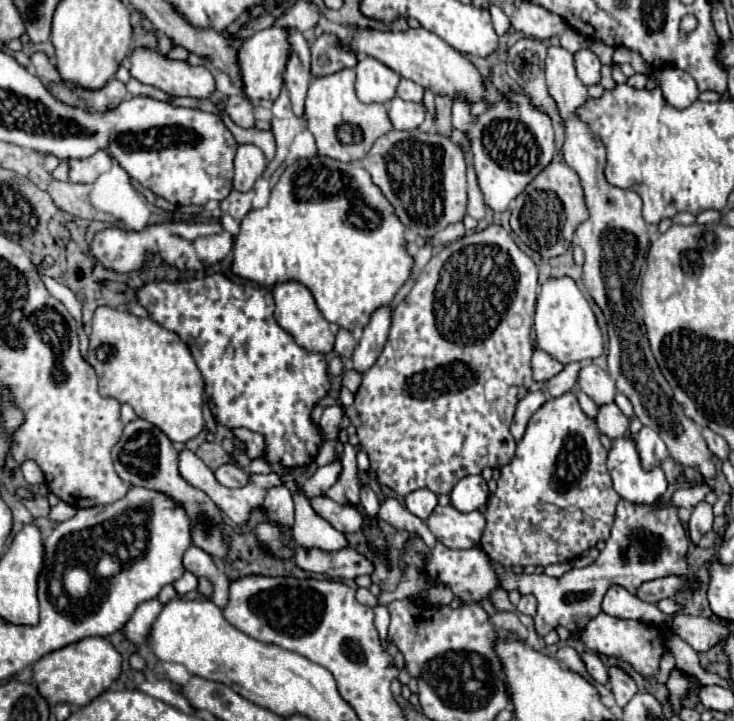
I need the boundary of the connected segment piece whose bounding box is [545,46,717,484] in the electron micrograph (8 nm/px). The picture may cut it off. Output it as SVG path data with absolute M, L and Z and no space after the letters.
M549 46L545 58L545 76L549 94L555 98L559 112L565 118L563 162L579 174L591 214L589 220L579 224L573 244L581 246L585 252L583 284L587 286L587 292L607 320L607 370L615 380L617 390L631 400L635 414L643 422L643 426L653 428L663 438L673 462L681 468L697 468L701 474L697 484L709 484L717 478L713 454L701 436L701 426L687 418L681 404L673 398L673 388L663 378L649 348L641 306L637 298L633 298L633 286L639 278L639 270L649 250L647 222L641 216L641 198L637 196L637 192L613 188L605 180L605 150L601 148L601 142L593 136L593 132L589 132L589 128L585 128L585 124L581 124L581 120L573 116L575 108L587 100L587 88L581 80L577 80L575 74L573 54L561 46Z

